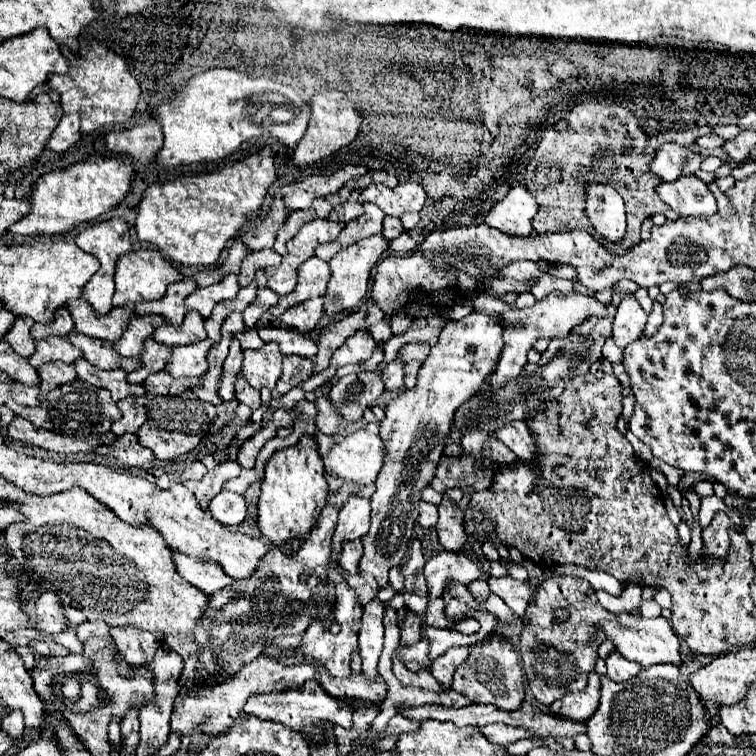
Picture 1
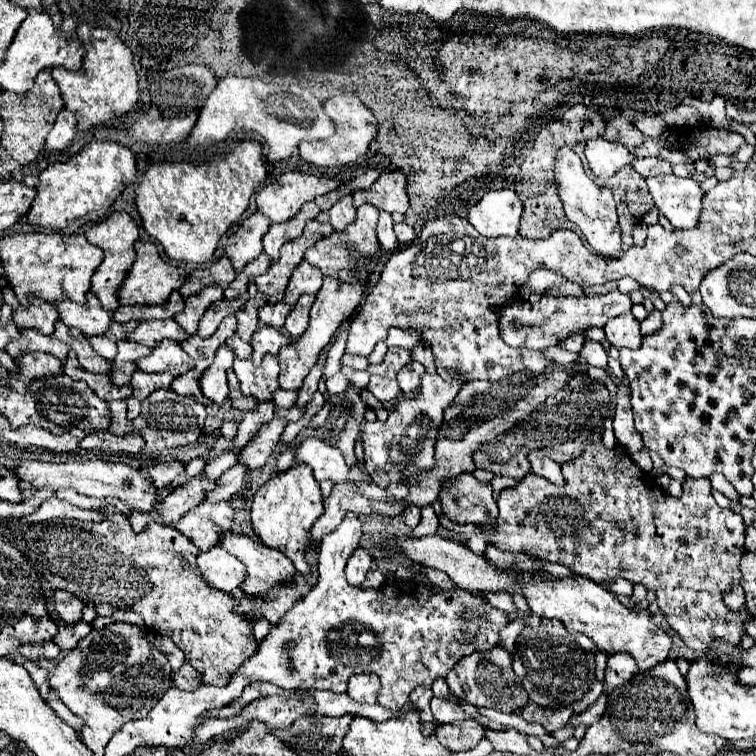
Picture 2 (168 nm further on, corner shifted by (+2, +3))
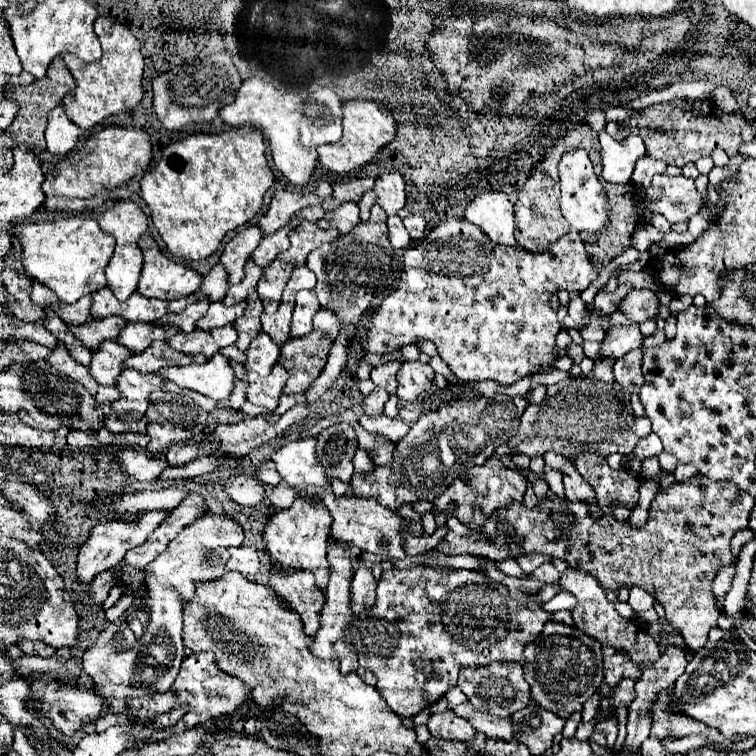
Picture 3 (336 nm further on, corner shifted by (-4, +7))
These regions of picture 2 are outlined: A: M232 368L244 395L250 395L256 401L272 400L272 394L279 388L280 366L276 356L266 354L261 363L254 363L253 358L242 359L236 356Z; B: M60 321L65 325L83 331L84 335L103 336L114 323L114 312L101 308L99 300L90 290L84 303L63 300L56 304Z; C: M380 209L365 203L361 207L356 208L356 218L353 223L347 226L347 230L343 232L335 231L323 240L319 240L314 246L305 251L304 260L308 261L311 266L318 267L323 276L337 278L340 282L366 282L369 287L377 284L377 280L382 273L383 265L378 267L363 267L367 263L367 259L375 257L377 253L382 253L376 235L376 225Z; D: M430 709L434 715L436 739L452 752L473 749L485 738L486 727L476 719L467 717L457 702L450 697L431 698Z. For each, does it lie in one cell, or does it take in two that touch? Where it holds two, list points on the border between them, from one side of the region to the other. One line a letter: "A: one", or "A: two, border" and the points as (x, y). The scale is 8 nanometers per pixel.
A: one
B: one
C: one
D: two, border (467, 717), (452, 721), (437, 724)

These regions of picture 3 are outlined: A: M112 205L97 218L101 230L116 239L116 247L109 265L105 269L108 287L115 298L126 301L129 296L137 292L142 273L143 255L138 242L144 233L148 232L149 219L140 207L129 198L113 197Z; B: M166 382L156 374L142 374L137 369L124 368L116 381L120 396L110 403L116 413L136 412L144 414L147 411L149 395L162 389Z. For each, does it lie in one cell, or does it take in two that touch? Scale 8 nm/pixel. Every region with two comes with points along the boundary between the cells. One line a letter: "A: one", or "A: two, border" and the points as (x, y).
A: one
B: one

